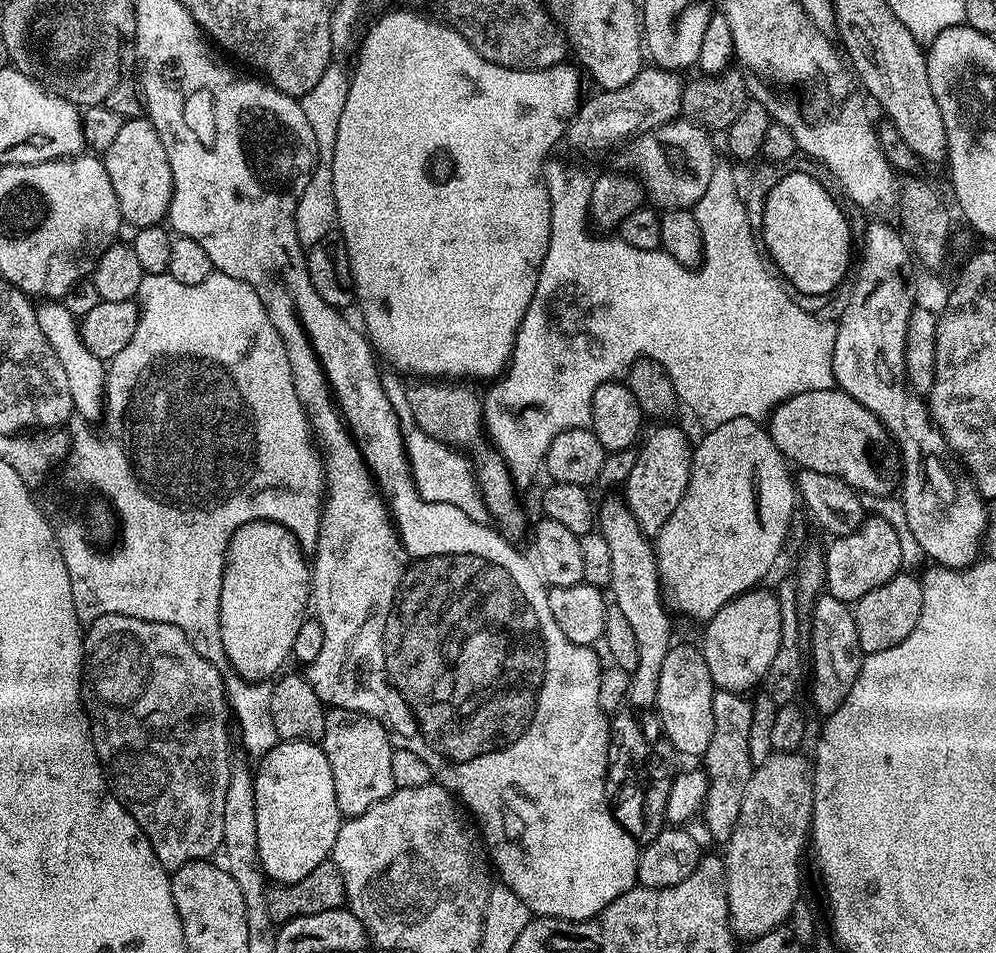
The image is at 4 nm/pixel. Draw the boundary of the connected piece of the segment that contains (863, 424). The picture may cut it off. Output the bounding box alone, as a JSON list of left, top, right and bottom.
[766,386,898,496]

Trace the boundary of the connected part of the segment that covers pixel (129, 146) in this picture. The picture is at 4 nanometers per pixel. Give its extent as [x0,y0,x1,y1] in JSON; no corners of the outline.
[102,118,172,229]

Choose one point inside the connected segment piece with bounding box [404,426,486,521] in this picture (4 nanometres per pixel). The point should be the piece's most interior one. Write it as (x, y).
(441, 475)

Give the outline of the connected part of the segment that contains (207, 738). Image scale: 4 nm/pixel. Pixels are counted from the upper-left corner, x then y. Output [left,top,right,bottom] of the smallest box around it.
[82,614,234,870]

